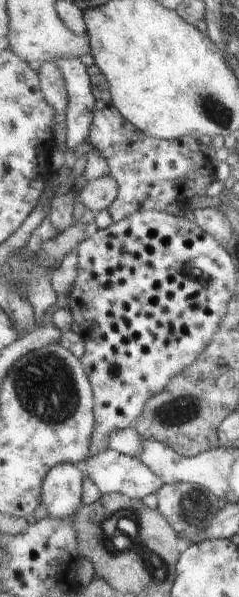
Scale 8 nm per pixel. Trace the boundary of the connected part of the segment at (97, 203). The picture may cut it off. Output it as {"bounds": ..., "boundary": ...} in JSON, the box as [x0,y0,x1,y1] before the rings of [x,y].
{"bounds":[80,175,119,214],"boundary":[[[109,175],[97,181],[87,182],[80,199],[88,209],[98,214],[108,211],[113,205],[113,202],[118,198],[119,192],[118,181]]]}

